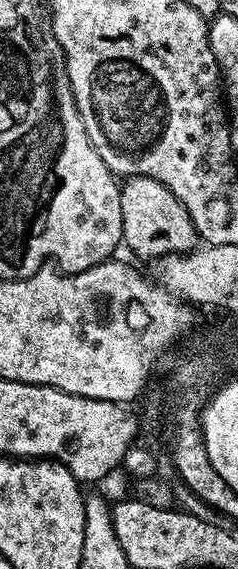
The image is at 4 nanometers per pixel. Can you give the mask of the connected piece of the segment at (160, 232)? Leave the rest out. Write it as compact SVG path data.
M127 177L121 185L123 241L137 257L154 259L172 253L185 254L198 244L197 228L191 223L183 203L155 179Z

